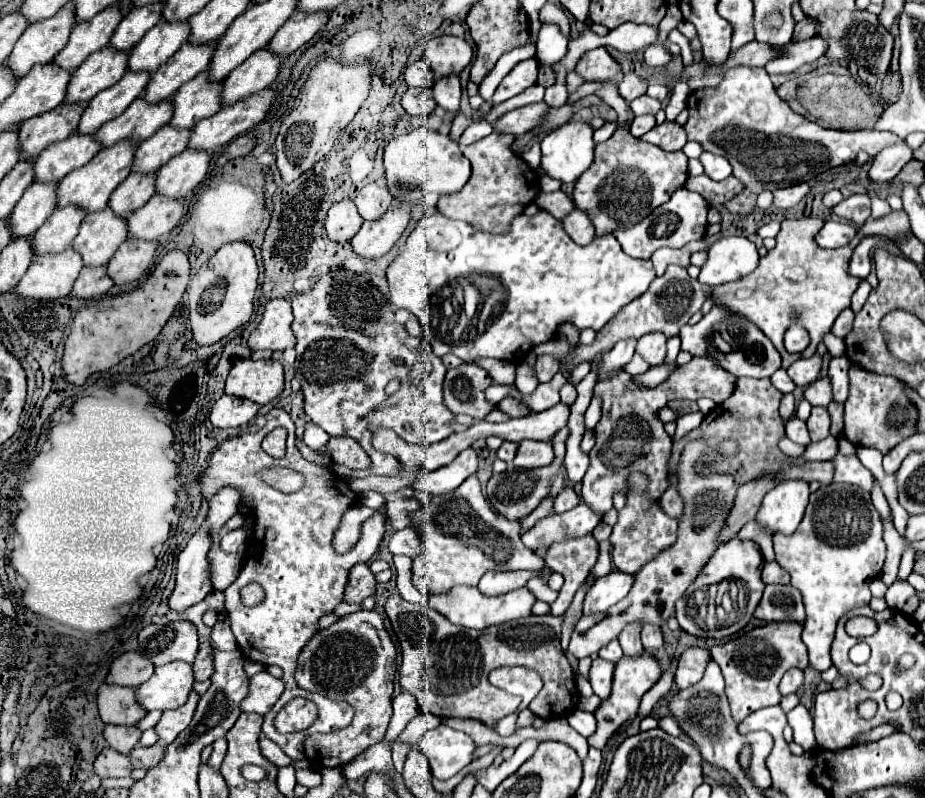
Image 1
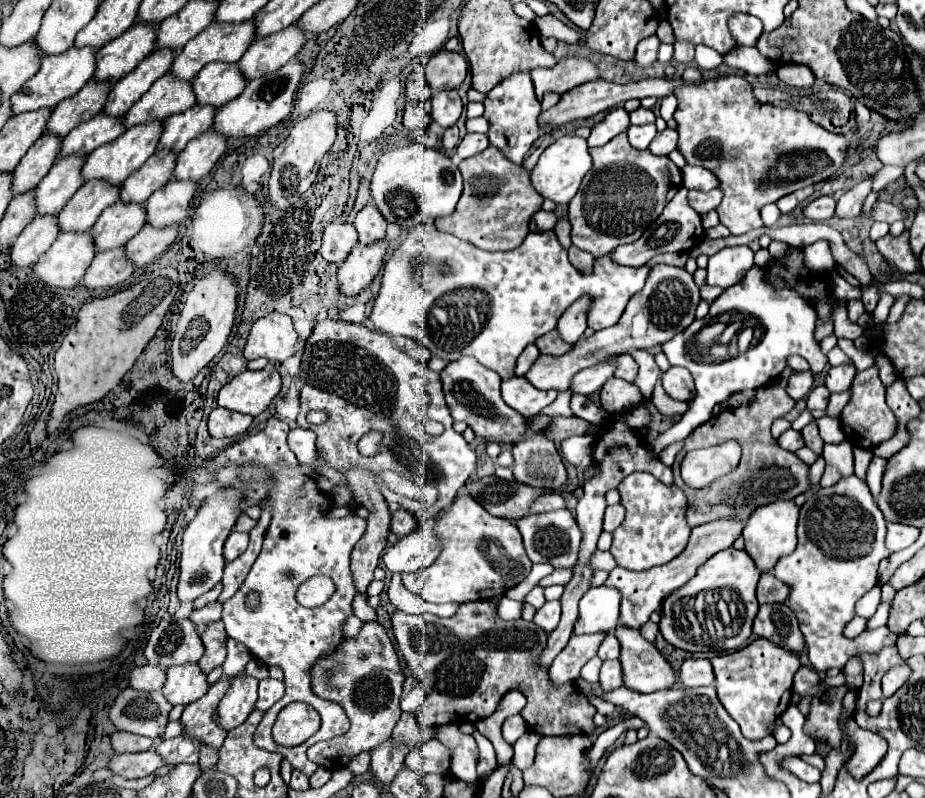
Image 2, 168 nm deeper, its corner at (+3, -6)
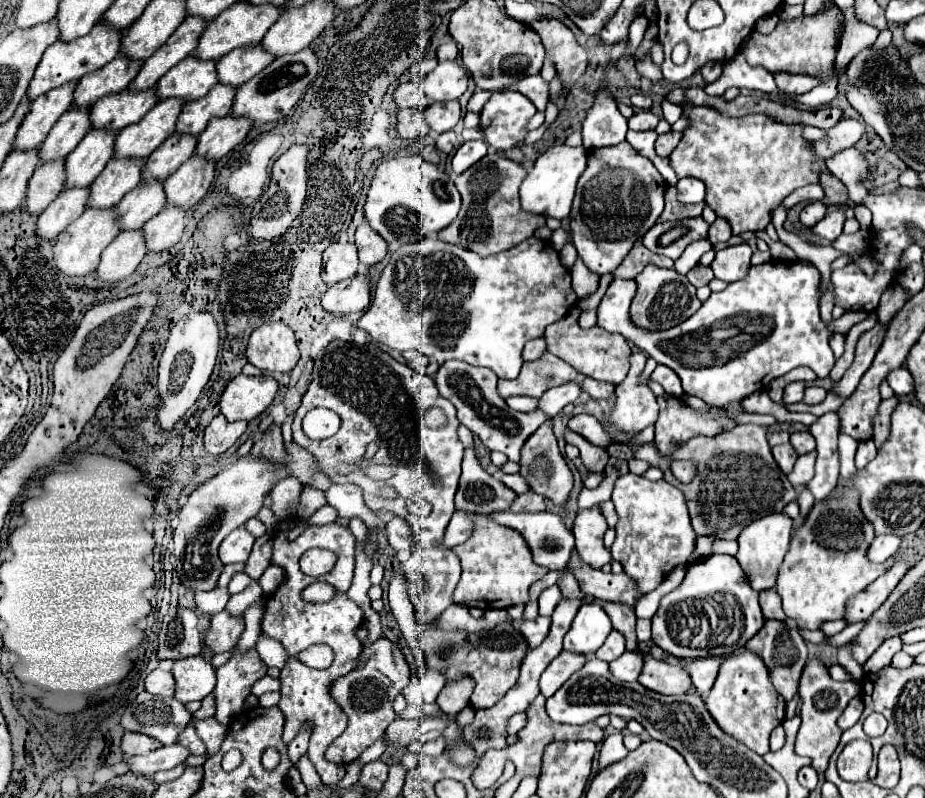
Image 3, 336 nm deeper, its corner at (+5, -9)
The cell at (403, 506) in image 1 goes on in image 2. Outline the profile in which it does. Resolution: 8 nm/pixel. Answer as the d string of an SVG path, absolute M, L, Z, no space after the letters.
M399 508L397 512L393 512L393 518L391 518L391 532L397 534L397 536L407 536L409 532L413 532L417 528L417 522L413 518L411 512Z

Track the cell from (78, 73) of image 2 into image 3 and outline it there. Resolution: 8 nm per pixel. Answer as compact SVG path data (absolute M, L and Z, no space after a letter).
M95 25L93 31L89 31L89 35L75 39L73 43L59 43L55 41L51 47L47 47L47 51L43 53L41 63L35 69L35 75L29 83L27 89L27 97L31 101L35 101L39 95L45 95L51 89L57 89L65 83L77 83L81 77L85 77L87 73L93 73L101 67L105 67L109 61L113 61L119 55L121 49L121 35L117 29L113 27L105 27L105 25Z

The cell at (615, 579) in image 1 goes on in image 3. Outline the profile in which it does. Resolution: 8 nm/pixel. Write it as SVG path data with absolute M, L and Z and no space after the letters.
M589 599L581 605L571 629L565 635L565 649L591 657L593 651L605 643L611 631L613 625L603 609L603 603Z

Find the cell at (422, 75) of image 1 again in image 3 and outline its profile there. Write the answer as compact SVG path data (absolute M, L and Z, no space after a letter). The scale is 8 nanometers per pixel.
M407 81L407 83L401 83L395 93L395 103L399 107L413 107L413 109L425 109L429 105L423 89L419 83L413 83L413 81Z

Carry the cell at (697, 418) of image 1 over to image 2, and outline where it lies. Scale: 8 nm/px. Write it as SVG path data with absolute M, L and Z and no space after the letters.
M683 442L671 444L667 450L663 450L663 452L659 454L659 460L663 460L663 464L665 464L665 466L671 466L671 464L673 464L673 460L675 460L675 454L677 454L681 448L683 448Z

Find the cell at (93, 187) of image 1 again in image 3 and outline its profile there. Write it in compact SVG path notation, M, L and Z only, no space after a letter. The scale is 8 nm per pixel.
M177 99L155 103L155 107L139 123L133 123L125 127L125 131L117 133L113 159L147 159L167 137L175 133L181 107L183 103L177 103Z

